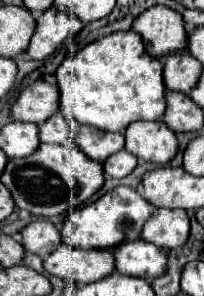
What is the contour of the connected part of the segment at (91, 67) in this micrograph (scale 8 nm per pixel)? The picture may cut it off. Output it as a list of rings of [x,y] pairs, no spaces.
[[[117,31],[103,39],[89,43],[85,49],[69,54],[56,70],[59,87],[59,110],[79,125],[93,125],[101,131],[123,133],[129,123],[147,119],[163,119],[167,101],[165,101],[165,81],[163,81],[163,63],[151,57],[143,45],[143,39],[135,31]]]

